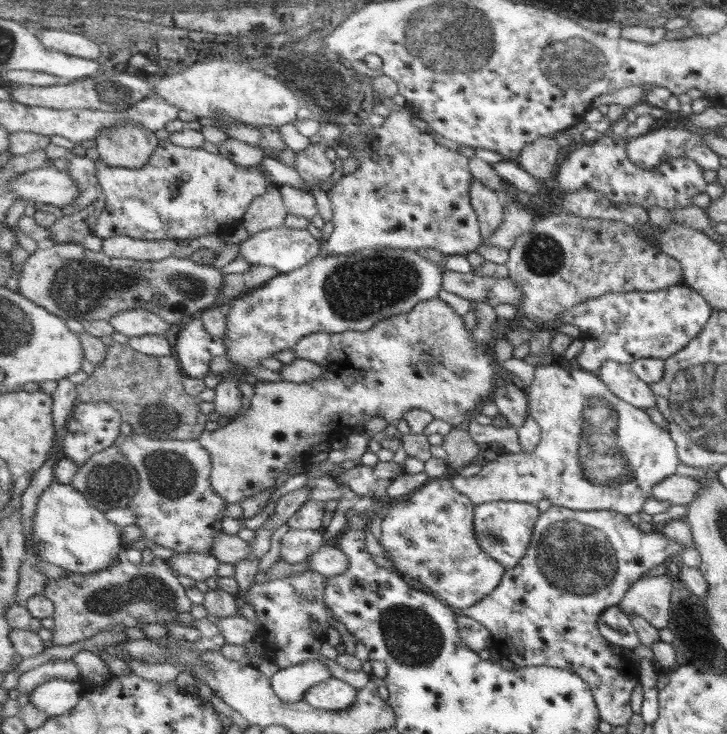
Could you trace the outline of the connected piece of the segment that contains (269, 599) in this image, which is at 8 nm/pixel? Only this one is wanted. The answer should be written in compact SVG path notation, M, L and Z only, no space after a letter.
M308 570L304 574L266 581L255 582L252 589L248 591L248 600L252 604L259 618L258 623L269 628L272 645L275 649L276 662L280 668L290 668L302 663L320 660L330 670L332 675L339 680L350 682L355 688L362 690L370 685L370 675L364 671L353 671L342 666L337 659L330 659L322 655L322 644L326 641L326 630L330 626L336 628L345 642L344 650L352 653L364 662L372 659L371 652L366 644L362 644L348 626L336 616L326 600L326 589L328 589L328 577L314 570Z

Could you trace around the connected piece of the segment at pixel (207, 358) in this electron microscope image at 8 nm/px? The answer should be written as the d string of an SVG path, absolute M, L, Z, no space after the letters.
M200 317L194 318L181 329L175 349L175 356L181 360L186 375L194 378L203 379L210 374L212 358L227 357L225 340L212 335Z

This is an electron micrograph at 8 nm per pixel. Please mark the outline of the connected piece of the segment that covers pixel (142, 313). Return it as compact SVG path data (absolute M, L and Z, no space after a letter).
M146 308L122 311L111 323L116 326L116 330L130 339L147 335L166 336L172 325L169 320L164 320L162 316Z

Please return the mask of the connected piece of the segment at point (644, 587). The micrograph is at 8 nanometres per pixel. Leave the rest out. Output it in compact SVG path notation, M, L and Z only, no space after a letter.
M646 573L624 593L618 608L626 616L642 616L654 628L666 628L669 625L670 592L672 577L669 574L653 576Z

